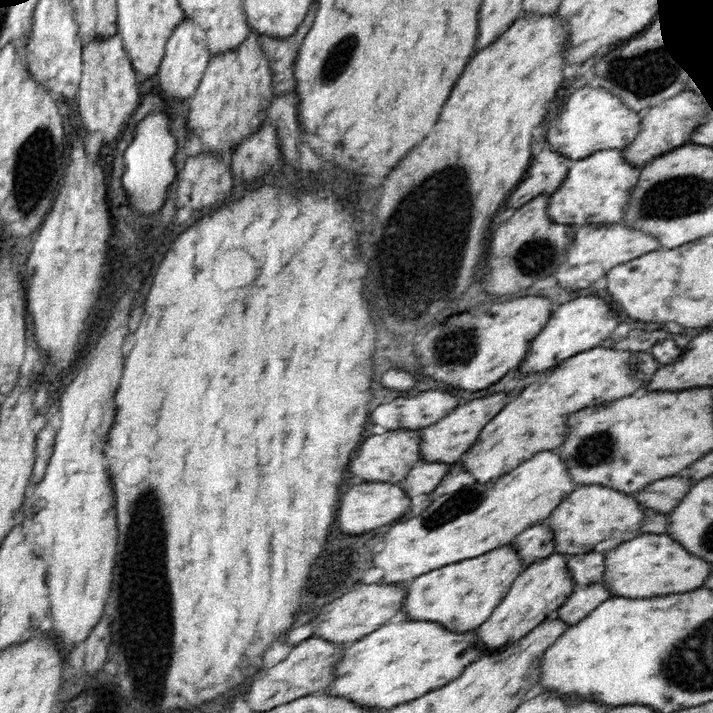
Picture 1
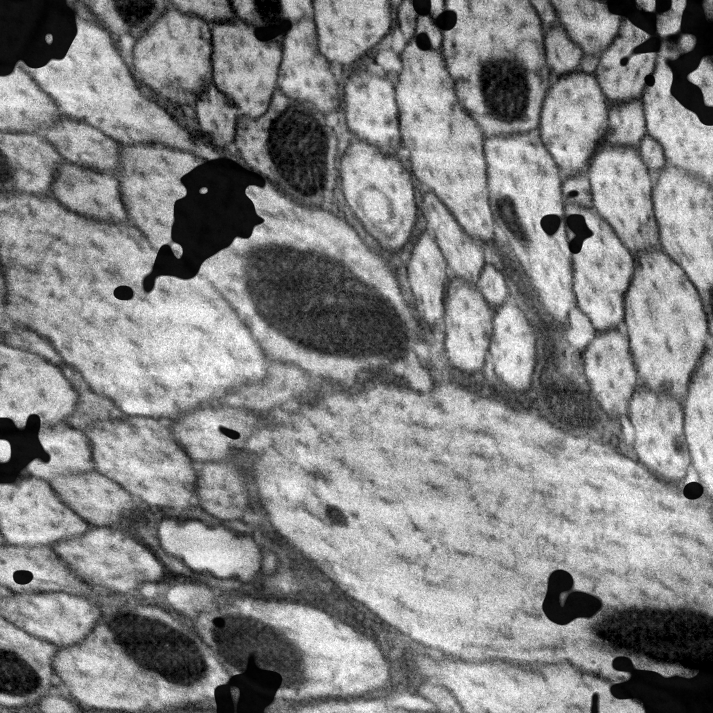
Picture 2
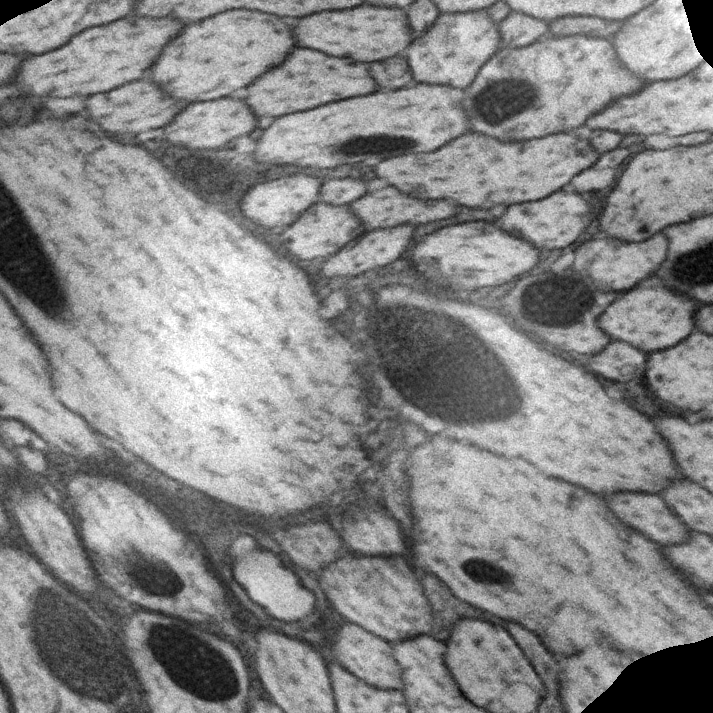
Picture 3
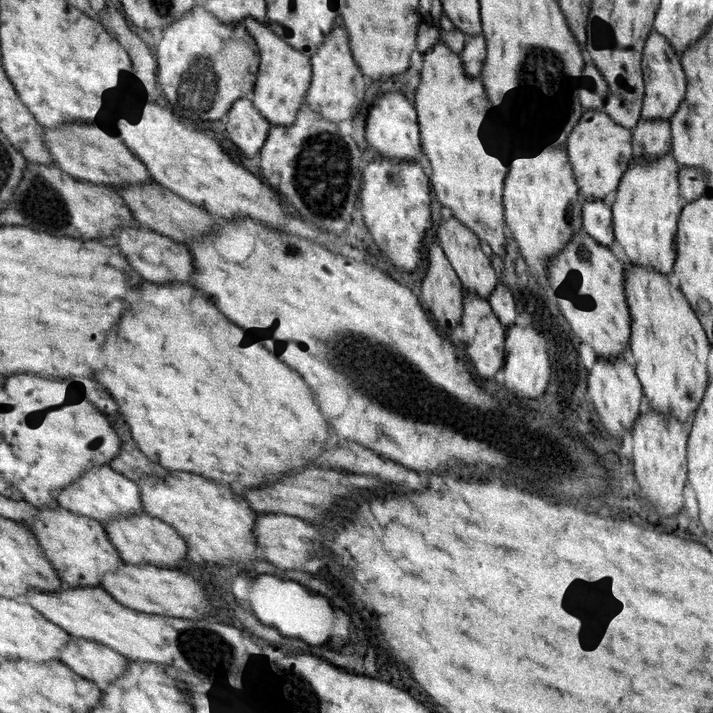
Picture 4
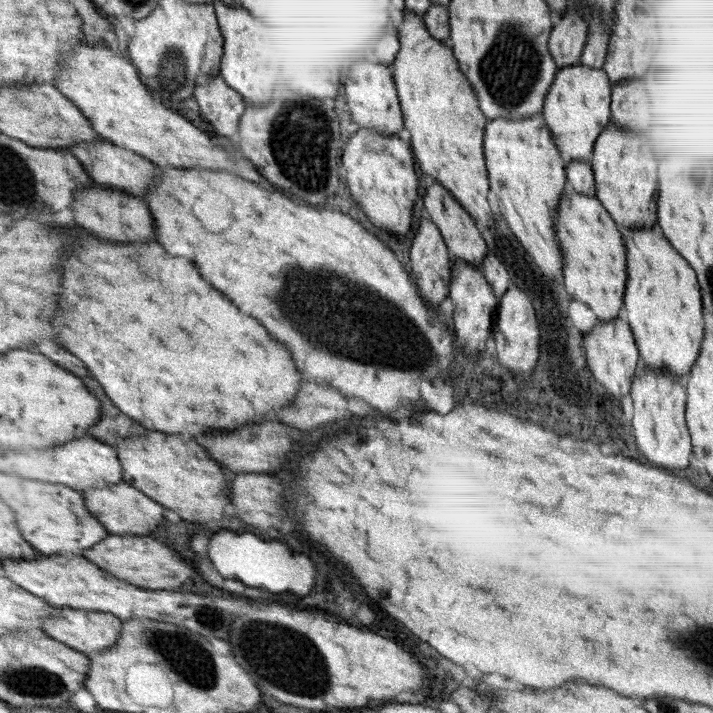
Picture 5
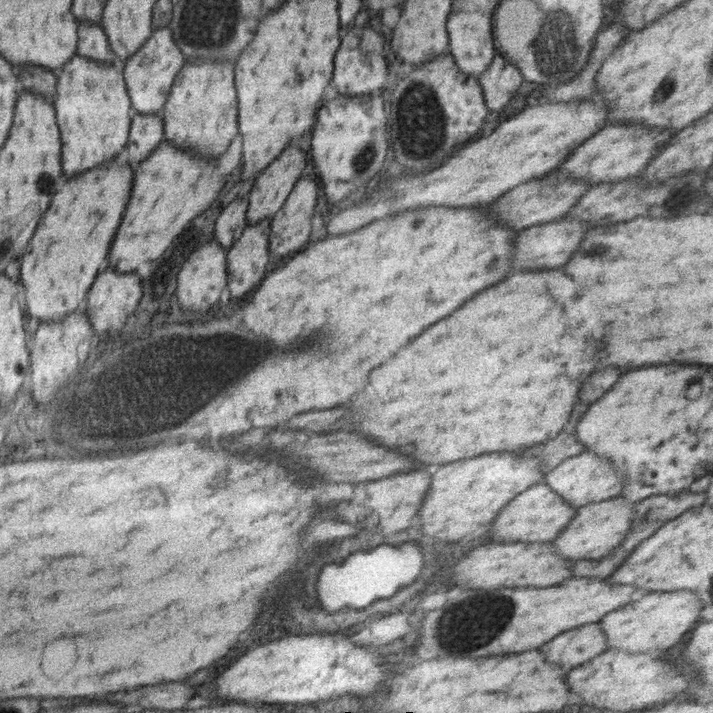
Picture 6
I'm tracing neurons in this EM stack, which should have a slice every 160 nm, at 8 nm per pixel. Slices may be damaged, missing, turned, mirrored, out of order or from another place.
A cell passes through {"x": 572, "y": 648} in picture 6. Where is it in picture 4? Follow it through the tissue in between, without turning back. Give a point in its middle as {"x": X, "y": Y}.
{"x": 99, "y": 663}

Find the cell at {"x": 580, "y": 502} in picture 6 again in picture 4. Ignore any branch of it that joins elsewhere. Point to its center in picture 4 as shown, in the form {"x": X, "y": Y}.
{"x": 101, "y": 494}

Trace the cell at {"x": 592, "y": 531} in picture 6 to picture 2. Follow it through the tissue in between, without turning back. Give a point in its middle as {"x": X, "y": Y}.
{"x": 30, "y": 513}

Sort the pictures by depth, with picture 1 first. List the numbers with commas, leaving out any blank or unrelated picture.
1, 3, 2, 5, 4, 6

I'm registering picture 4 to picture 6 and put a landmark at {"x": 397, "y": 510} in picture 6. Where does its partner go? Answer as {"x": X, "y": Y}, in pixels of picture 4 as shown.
{"x": 312, "y": 557}

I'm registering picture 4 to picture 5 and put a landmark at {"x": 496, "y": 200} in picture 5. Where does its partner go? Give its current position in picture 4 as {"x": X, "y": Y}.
{"x": 508, "y": 247}

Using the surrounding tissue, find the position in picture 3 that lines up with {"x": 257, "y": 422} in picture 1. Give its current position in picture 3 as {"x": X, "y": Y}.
{"x": 231, "y": 344}

